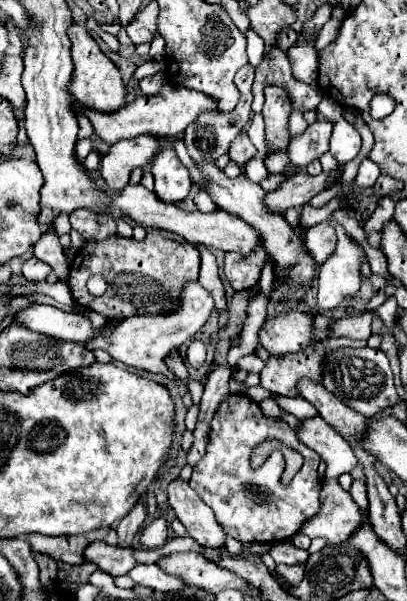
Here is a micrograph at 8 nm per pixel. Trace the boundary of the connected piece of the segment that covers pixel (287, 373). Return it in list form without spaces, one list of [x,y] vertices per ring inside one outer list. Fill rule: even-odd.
[[[345,337],[329,338],[306,348],[298,354],[270,356],[260,372],[260,386],[272,394],[280,396],[298,396],[296,382],[300,378],[310,378],[320,382],[322,358],[338,348],[362,348],[367,341],[352,340]]]

